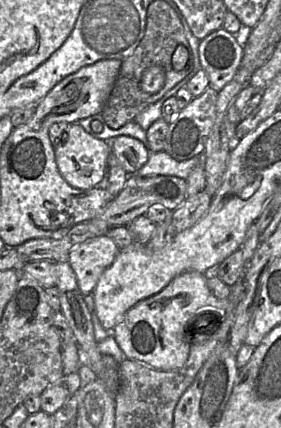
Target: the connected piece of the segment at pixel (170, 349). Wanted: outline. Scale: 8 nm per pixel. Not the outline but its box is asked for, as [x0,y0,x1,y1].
[111,272,234,370]

